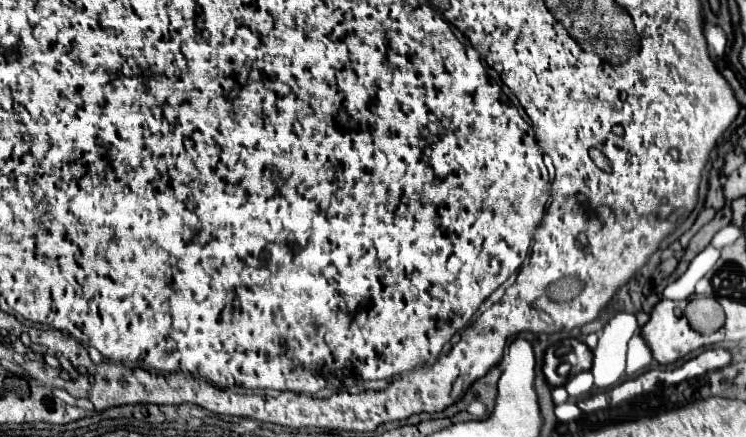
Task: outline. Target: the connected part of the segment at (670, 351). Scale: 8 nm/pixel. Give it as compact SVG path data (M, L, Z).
M661 300L653 308L649 322L641 328L653 350L653 358L659 364L673 364L689 352L695 352L695 346L703 348L703 342L707 342L705 334L693 332L689 326L683 314L685 306L687 302Z

